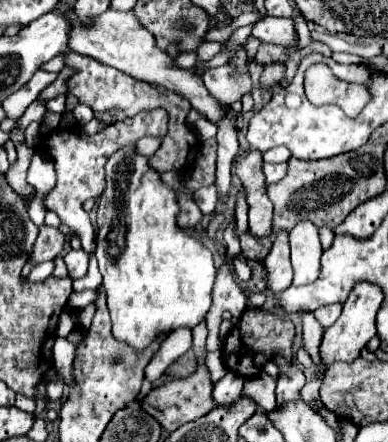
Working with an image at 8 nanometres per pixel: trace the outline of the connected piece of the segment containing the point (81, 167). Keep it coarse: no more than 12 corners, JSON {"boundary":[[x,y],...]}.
{"boundary":[[165,109],[141,111],[97,135],[63,125],[41,137],[57,183],[43,197],[91,253],[83,203],[105,188],[117,147],[167,133]]}

